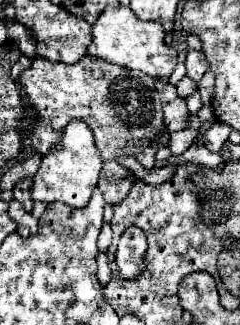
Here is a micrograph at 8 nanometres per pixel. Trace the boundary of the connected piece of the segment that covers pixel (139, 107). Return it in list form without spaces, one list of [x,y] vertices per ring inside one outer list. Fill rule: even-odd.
[[[90,55],[82,57],[74,65],[52,63],[36,57],[32,67],[22,71],[20,85],[24,87],[28,103],[38,113],[30,143],[42,155],[48,155],[58,147],[66,123],[74,119],[86,121],[94,131],[94,139],[104,161],[132,155],[146,171],[154,169],[158,147],[166,147],[170,141],[166,125],[162,123],[162,101],[154,87],[154,79],[140,71],[116,67]]]

